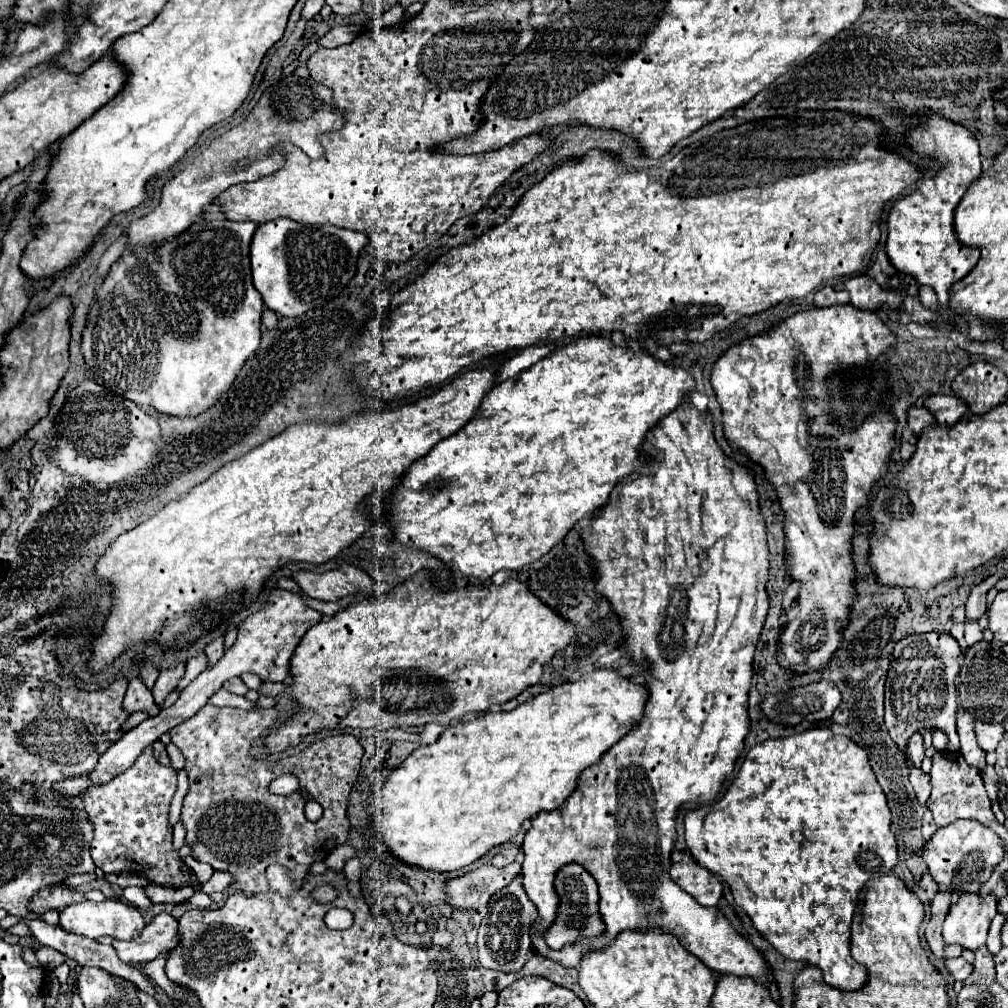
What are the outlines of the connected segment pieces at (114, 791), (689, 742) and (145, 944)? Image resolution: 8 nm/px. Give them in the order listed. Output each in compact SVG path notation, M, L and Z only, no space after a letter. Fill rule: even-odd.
M149 746L127 772L113 778L109 784L93 786L83 796L73 798L69 806L85 810L87 820L93 826L95 836L91 842L91 858L105 874L127 870L145 878L171 878L171 882L179 882L179 886L188 885L190 877L197 880L192 870L187 876L182 871L185 863L171 846L171 828L167 816L175 788L175 768L161 766Z
M685 402L681 406L677 406L671 414L667 414L659 426L655 426L649 434L647 434L647 442L643 442L643 452L645 452L645 466L641 466L639 470L635 470L635 474L629 474L627 478L623 478L623 482L619 482L619 486L615 486L615 490L611 492L607 504L601 510L597 510L589 524L585 528L579 528L579 536L585 544L587 554L591 554L593 562L595 562L595 572L597 572L597 586L595 590L599 590L609 602L611 602L611 610L615 610L615 614L619 614L619 620L623 622L623 646L627 650L627 654L631 656L631 660L641 666L641 662L647 662L649 672L651 672L651 680L645 682L645 690L647 690L647 702L645 702L645 712L641 722L637 724L637 728L629 730L615 746L611 746L603 758L589 766L587 770L583 770L583 774L579 774L579 782L577 788L573 790L573 794L563 802L563 806L559 806L553 812L541 812L537 814L537 818L533 820L531 830L525 834L525 842L523 842L523 852L525 852L525 860L523 860L523 888L529 896L529 900L537 906L539 912L539 934L543 934L543 930L547 930L547 926L551 926L551 922L555 922L555 914L559 910L557 904L557 892L553 888L553 878L555 872L569 864L569 862L577 862L583 868L587 868L587 872L591 872L591 876L597 880L599 884L599 914L605 922L605 932L599 938L587 938L583 942L571 942L565 944L561 950L553 950L547 946L547 942L543 940L533 940L535 950L545 956L551 958L563 966L571 966L571 968L579 968L579 960L583 958L583 954L591 948L601 948L607 946L619 932L623 930L649 930L649 928L661 928L667 934L673 934L679 938L679 942L693 954L697 956L705 966L709 966L713 972L717 974L737 974L737 976L751 976L757 982L761 982L761 976L765 978L769 974L769 968L763 960L763 956L757 952L757 948L747 942L739 932L735 932L735 928L729 924L729 920L721 914L719 908L707 908L707 906L699 906L699 902L695 902L695 898L691 898L687 892L679 890L679 886L675 886L675 882L671 882L669 878L669 852L673 850L673 842L677 838L675 832L675 816L677 816L677 808L685 802L691 804L703 804L703 802L711 802L717 792L721 790L721 784L725 780L725 776L729 772L733 772L733 764L737 760L737 756L743 750L743 740L749 732L749 716L747 716L747 692L751 686L751 676L753 676L753 654L755 654L755 646L767 616L767 608L769 608L769 596L765 592L765 584L769 580L769 550L767 550L767 538L765 538L765 522L759 510L759 494L753 482L753 474L749 472L749 468L737 464L735 460L731 460L721 446L715 442L713 436L713 422L709 414L701 414L691 402Z
M167 912L153 916L153 920L145 926L145 930L139 938L129 940L129 942L121 942L121 940L111 942L117 956L125 964L149 962L159 956L169 958L171 950L177 944L179 944L179 924Z

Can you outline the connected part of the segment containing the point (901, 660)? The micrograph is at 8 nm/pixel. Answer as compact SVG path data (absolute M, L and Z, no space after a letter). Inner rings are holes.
M927 632L927 634L913 634L899 640L891 652L891 666L885 682L885 726L891 734L915 734L925 730L927 726L955 726L957 714L957 688L955 676L961 670L959 664L961 648L951 634L941 632Z

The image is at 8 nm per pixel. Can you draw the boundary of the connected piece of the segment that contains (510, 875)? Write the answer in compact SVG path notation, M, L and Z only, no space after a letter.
M513 862L505 868L495 868L495 866L483 866L477 868L465 876L447 880L447 896L451 900L453 908L459 910L479 910L487 906L489 898L509 886L515 876L521 874L521 864Z

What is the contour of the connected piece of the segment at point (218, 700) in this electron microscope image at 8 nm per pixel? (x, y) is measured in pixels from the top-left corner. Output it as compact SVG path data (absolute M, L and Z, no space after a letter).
M221 688L221 690L217 690L217 692L215 692L215 696L211 696L211 698L209 698L209 704L219 706L219 708L223 708L223 706L235 706L235 708L241 708L241 710L251 710L251 708L255 708L255 704L253 704L253 702L245 700L243 696L231 694L231 692L223 690L223 688Z

